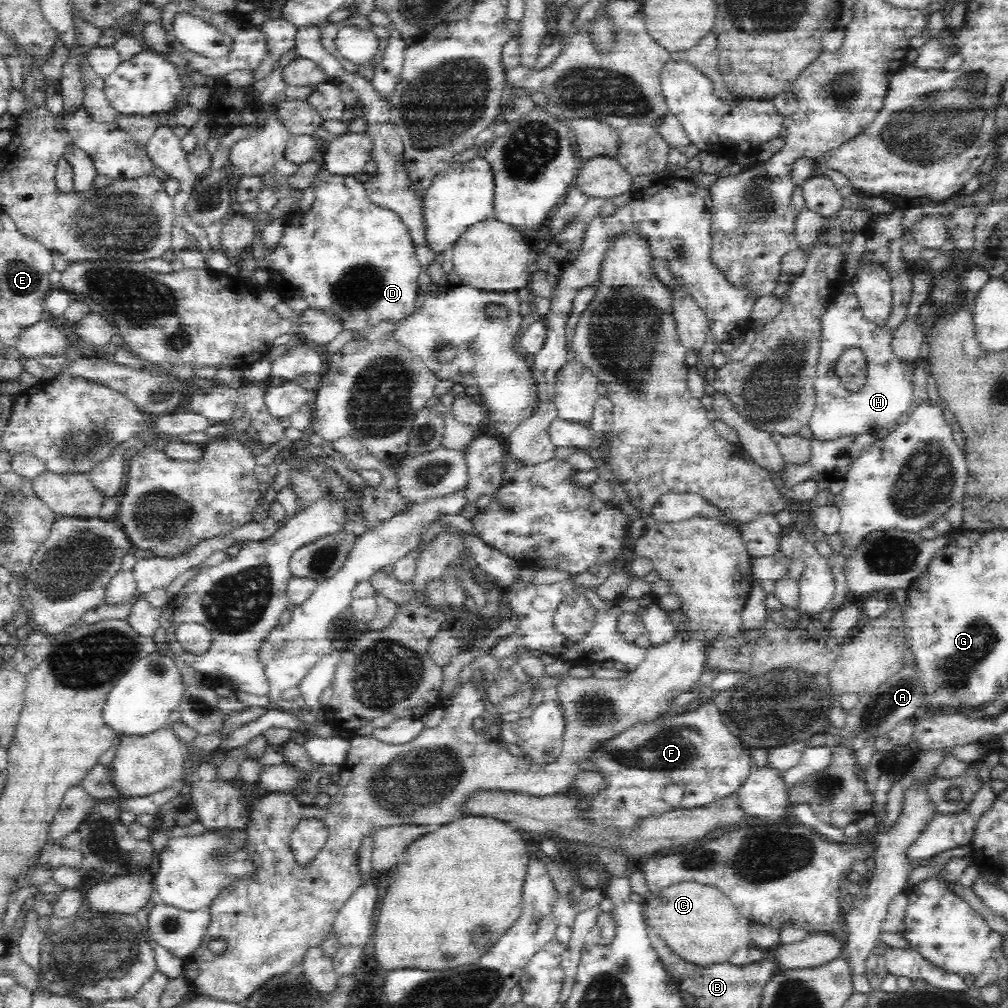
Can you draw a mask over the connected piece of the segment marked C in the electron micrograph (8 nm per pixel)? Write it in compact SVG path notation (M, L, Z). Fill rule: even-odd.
M679 882L662 889L657 895L644 898L643 909L648 930L654 931L682 961L700 965L712 966L723 964L740 950L742 946L751 946L750 926L752 921L744 918L732 902L720 892L717 886L703 885L698 882Z

